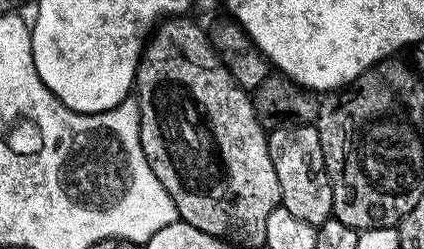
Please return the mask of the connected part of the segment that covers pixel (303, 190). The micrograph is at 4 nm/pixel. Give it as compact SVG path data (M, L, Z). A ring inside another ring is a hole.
M317 125L281 126L269 131L266 143L268 144L268 156L272 156L272 168L276 168L276 180L280 180L282 207L292 212L292 216L304 220L304 224L312 224L315 228L323 226L334 213L334 201L332 200L332 184L326 171L324 152L320 148Z

